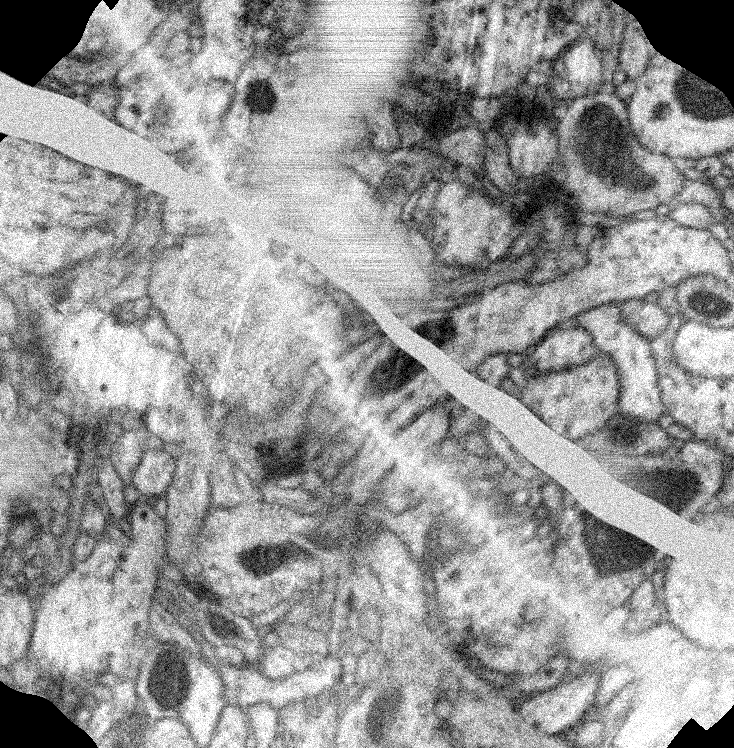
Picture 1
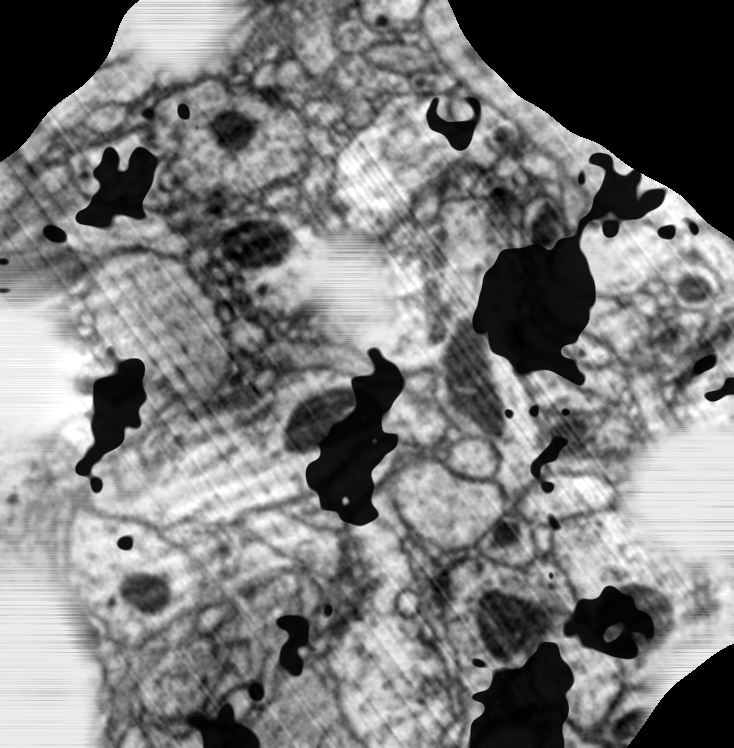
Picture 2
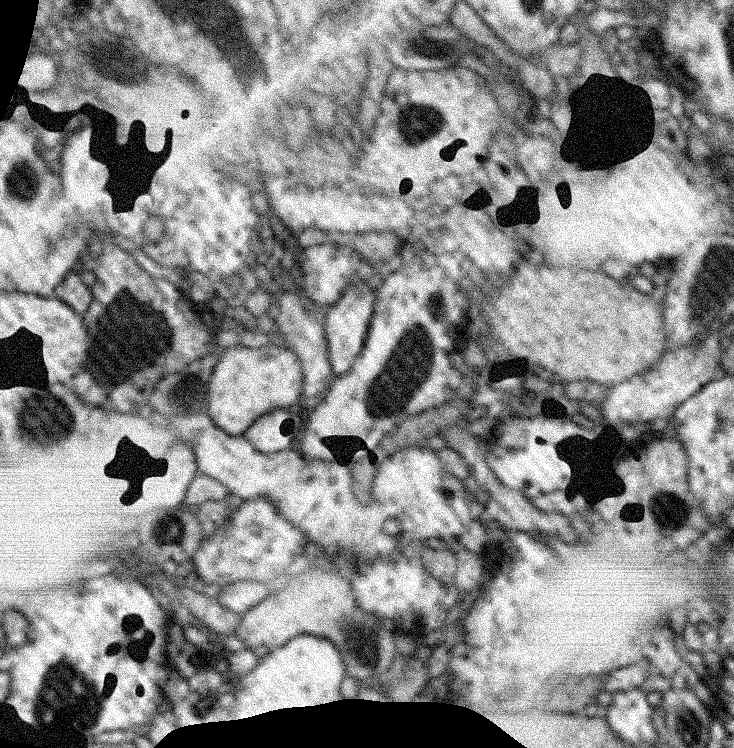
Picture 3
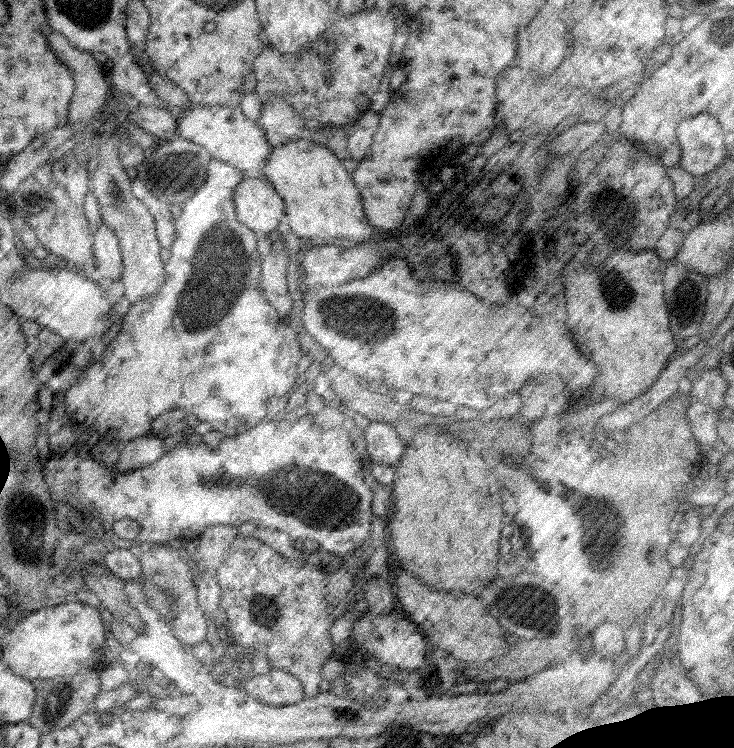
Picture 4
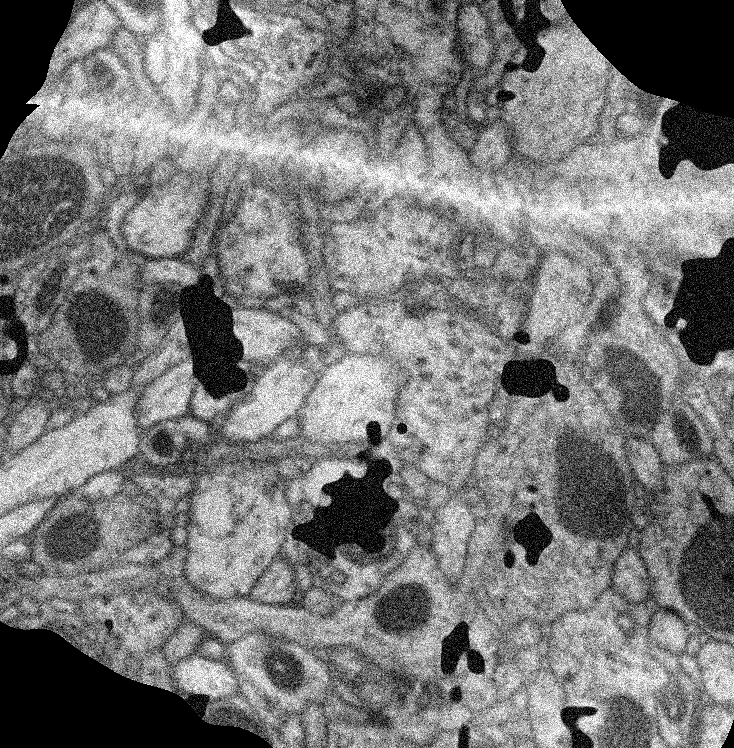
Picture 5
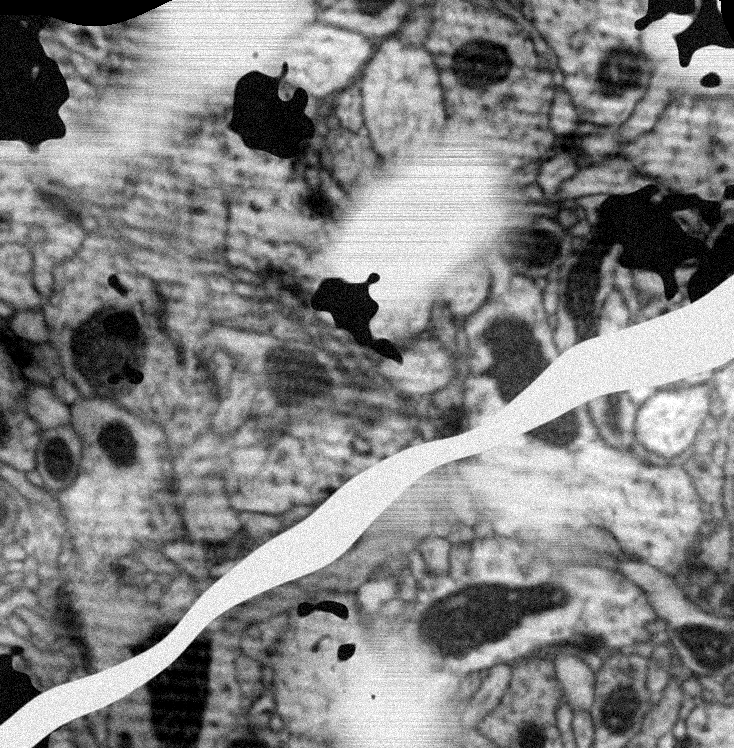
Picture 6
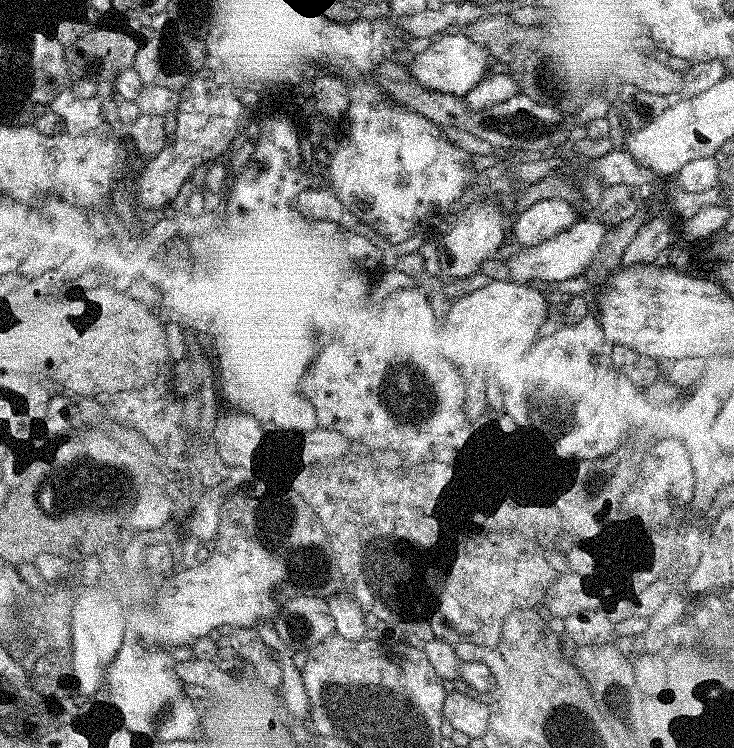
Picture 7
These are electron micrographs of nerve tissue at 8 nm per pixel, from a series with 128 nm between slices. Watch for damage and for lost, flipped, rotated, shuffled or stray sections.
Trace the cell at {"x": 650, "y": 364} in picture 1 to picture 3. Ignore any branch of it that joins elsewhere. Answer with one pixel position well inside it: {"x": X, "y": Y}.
{"x": 384, "y": 571}

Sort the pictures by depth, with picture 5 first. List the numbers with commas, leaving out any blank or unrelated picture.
5, 7, 6, 4, 2, 3, 1

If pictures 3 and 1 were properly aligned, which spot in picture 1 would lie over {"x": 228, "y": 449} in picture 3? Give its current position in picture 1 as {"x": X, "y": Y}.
{"x": 615, "y": 349}

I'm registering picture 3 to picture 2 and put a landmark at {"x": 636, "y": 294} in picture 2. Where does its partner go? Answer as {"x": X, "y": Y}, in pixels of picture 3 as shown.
{"x": 258, "y": 667}

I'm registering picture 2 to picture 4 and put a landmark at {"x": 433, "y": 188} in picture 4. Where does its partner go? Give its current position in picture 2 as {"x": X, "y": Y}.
{"x": 339, "y": 568}

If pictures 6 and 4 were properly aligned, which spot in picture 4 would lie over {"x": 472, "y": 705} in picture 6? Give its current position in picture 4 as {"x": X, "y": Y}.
{"x": 316, "y": 573}

